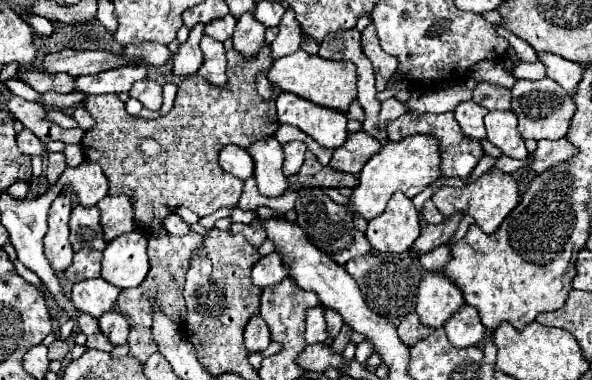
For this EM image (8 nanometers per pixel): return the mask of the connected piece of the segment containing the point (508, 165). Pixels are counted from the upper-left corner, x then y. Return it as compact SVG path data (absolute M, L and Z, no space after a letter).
M529 153L528 157L524 160L515 160L502 155L498 158L494 167L506 173L513 173L518 169L527 168L530 163L532 163L533 159L534 153Z

